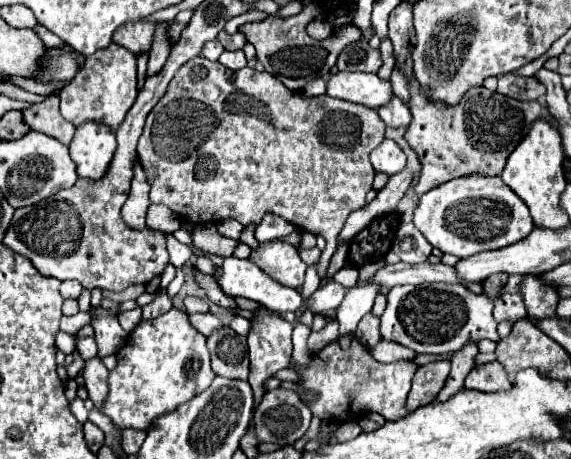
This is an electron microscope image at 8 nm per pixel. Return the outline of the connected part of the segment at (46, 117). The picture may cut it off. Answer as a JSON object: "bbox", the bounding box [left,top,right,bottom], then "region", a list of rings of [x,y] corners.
{"bbox":[22,89,76,145],"region":[[[60,89],[46,95],[42,103],[34,103],[28,109],[24,109],[22,111],[24,121],[28,123],[30,129],[42,131],[46,135],[54,135],[64,145],[70,145],[76,127],[62,117],[58,105],[60,105]]]}

